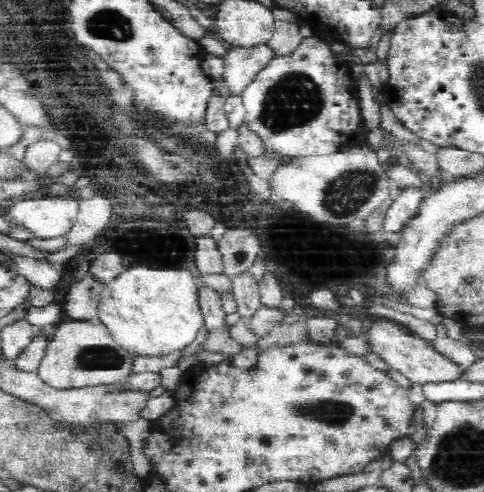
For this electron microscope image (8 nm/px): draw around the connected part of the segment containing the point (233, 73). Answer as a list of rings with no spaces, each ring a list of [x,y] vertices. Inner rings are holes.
[[[267,43],[252,48],[230,48],[223,61],[223,77],[231,94],[241,94],[256,73],[276,55]]]

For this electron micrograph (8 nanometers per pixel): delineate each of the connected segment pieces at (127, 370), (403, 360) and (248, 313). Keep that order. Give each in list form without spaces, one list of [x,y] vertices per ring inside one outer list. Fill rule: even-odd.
[[[70,320],[59,323],[40,363],[38,375],[45,384],[60,391],[110,387],[134,376],[135,353],[120,346],[98,320]]]
[[[374,321],[367,332],[366,341],[371,346],[372,353],[380,356],[380,359],[388,362],[392,369],[419,385],[464,380],[464,374],[468,372],[468,368],[450,360],[432,345],[428,346],[424,340],[410,334],[404,326],[392,321]]]
[[[242,270],[233,277],[231,293],[237,304],[237,312],[244,319],[249,319],[261,304],[258,288],[259,281],[248,270]]]

